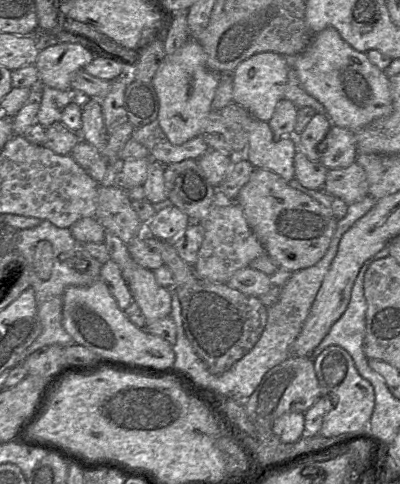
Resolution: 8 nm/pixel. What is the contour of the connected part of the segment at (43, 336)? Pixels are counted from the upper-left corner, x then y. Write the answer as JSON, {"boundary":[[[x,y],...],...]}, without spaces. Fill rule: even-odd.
{"boundary":[[[55,301],[42,303],[42,309],[38,309],[38,316],[42,325],[42,331],[35,341],[19,355],[19,363],[33,352],[50,345],[68,346],[75,344],[72,337],[66,332],[62,324],[62,304]]]}

